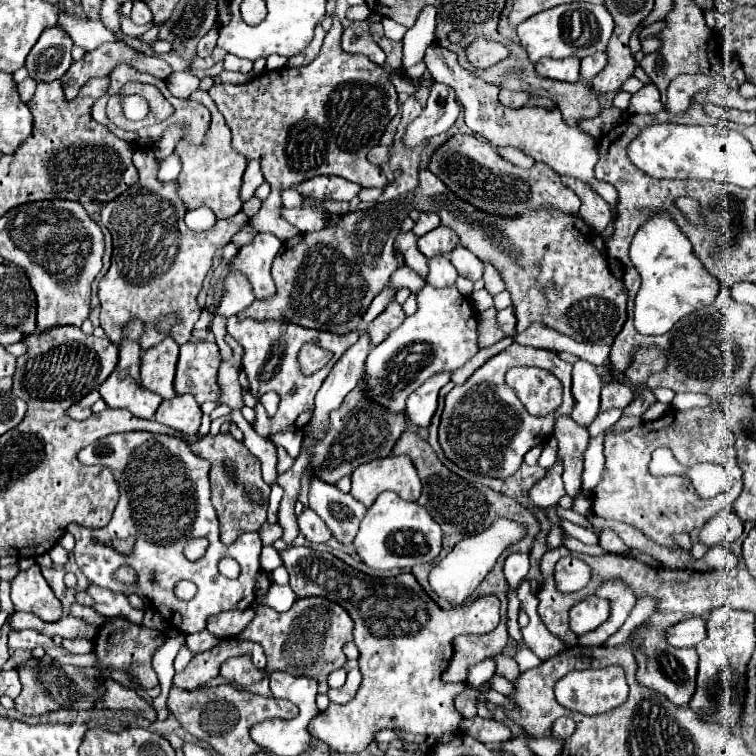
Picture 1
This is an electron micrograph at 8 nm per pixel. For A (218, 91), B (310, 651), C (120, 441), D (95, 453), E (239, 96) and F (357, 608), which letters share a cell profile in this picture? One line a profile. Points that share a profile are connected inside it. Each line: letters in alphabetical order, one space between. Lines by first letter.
A E
B
C D
F

